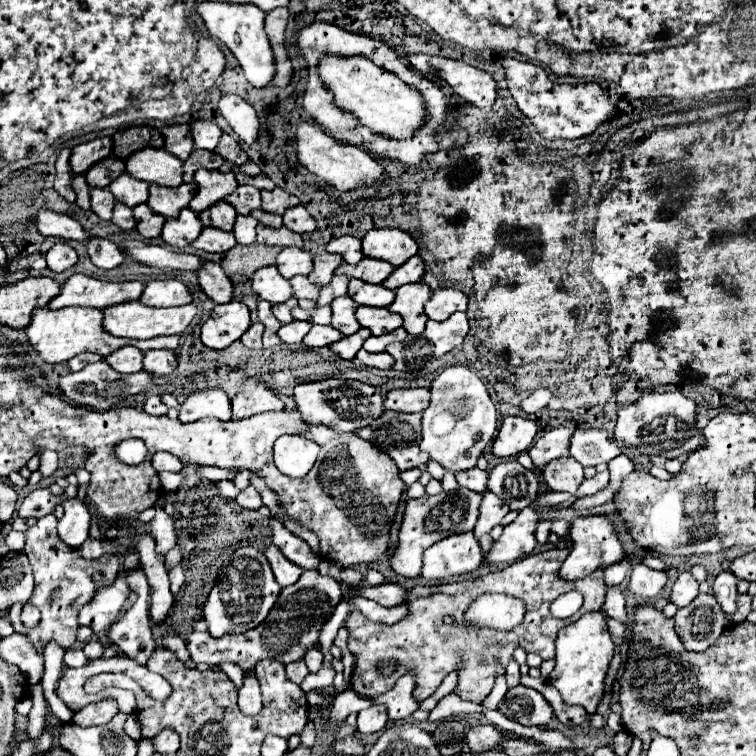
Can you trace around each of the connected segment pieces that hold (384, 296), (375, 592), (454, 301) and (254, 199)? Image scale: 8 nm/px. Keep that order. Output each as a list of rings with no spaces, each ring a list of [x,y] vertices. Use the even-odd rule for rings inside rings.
[[[352,278],[348,284],[348,296],[356,304],[364,304],[364,306],[390,306],[394,302],[392,290],[380,284],[366,284],[356,278]]]
[[[380,584],[380,586],[364,586],[364,588],[358,588],[354,590],[356,596],[362,596],[362,598],[368,598],[368,600],[374,600],[382,606],[396,606],[404,600],[404,592],[406,588],[398,586],[398,584]]]
[[[442,288],[432,294],[432,298],[426,302],[426,316],[430,320],[442,322],[454,312],[466,312],[468,298],[466,294],[454,290],[454,288]]]
[[[238,186],[224,200],[232,204],[238,214],[250,214],[254,208],[260,208],[260,190],[252,186]]]

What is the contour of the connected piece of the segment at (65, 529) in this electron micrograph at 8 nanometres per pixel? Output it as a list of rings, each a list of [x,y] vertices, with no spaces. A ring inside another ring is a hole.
[[[78,498],[62,502],[64,516],[58,520],[58,536],[72,548],[78,548],[88,539],[90,530],[90,508]]]

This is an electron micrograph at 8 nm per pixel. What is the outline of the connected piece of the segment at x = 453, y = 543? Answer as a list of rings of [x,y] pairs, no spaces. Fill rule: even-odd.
[[[472,532],[460,536],[448,536],[424,552],[422,578],[432,580],[450,580],[460,574],[474,572],[484,562],[478,540]]]

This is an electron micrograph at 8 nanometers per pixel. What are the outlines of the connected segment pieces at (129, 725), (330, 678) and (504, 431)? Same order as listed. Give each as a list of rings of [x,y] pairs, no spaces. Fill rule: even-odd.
[[[134,714],[128,716],[124,728],[126,728],[126,732],[128,732],[130,738],[134,738],[134,740],[140,740],[142,738],[142,726],[140,726],[140,722],[138,722],[138,718]]]
[[[324,654],[324,662],[320,666],[318,672],[310,672],[308,674],[308,682],[302,682],[300,684],[301,689],[308,693],[312,690],[324,690],[324,688],[332,688],[332,682],[334,682],[334,668],[332,668],[332,654]]]
[[[506,416],[502,422],[502,428],[498,432],[498,438],[494,440],[492,452],[496,456],[514,456],[530,448],[538,428],[532,420],[528,418],[518,418],[518,416]]]

